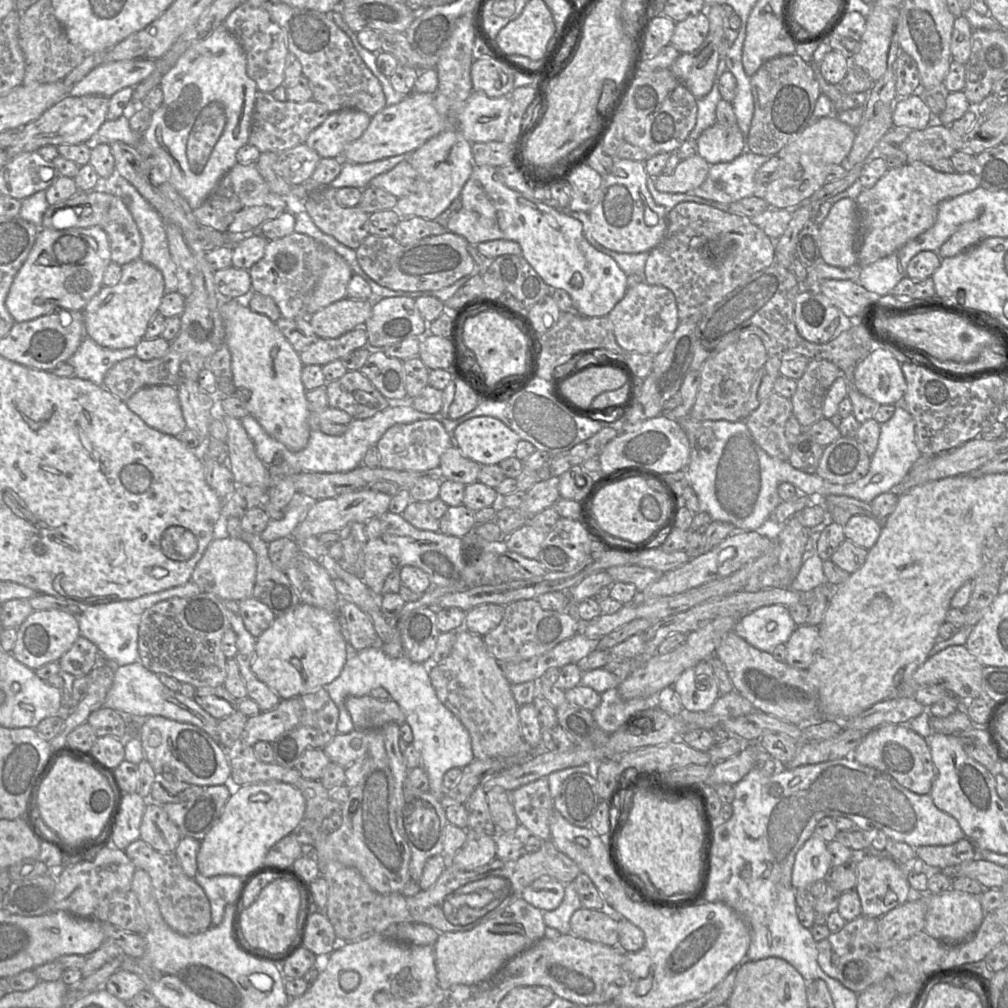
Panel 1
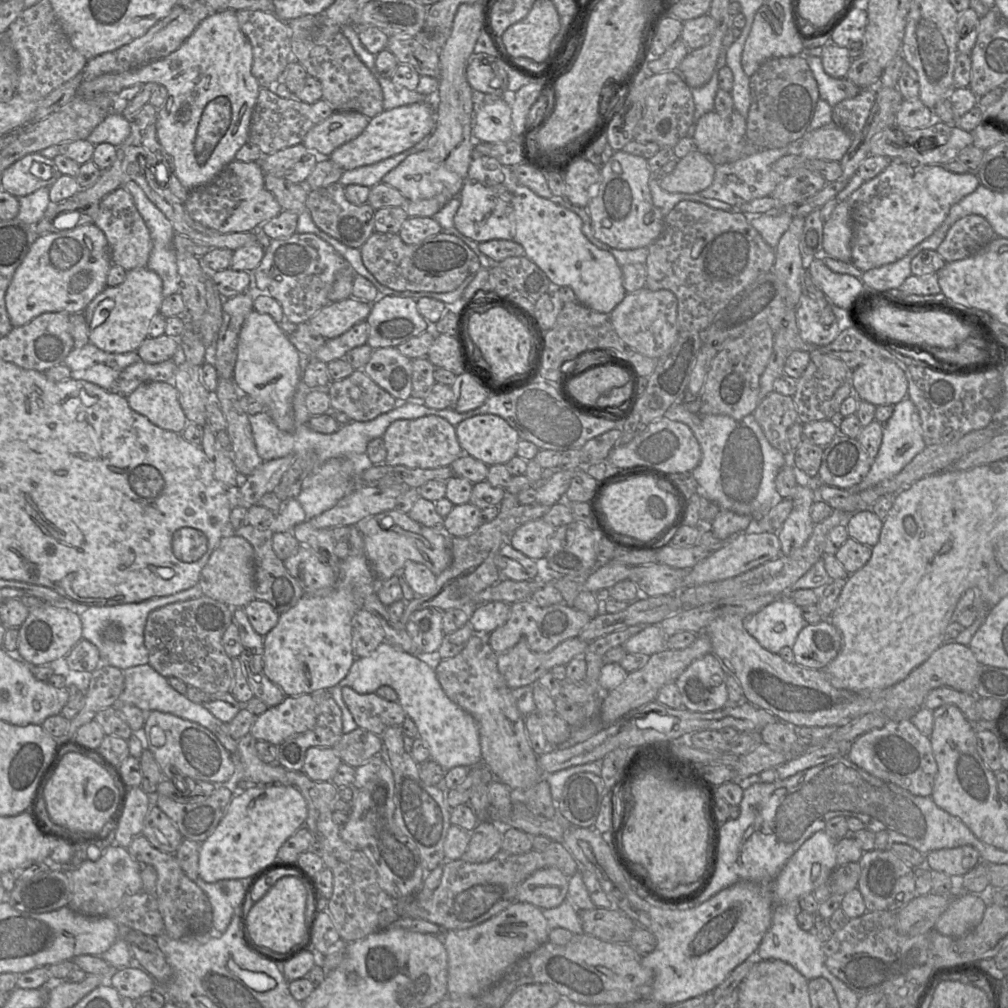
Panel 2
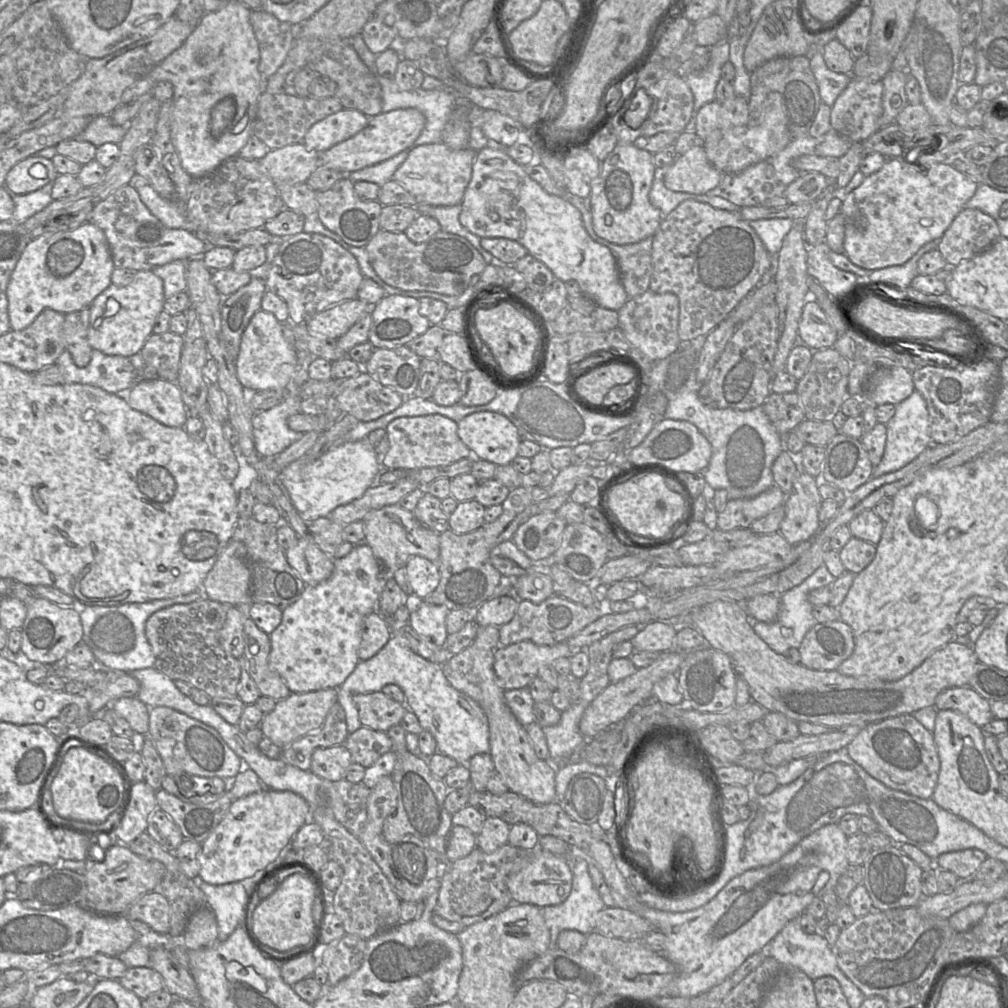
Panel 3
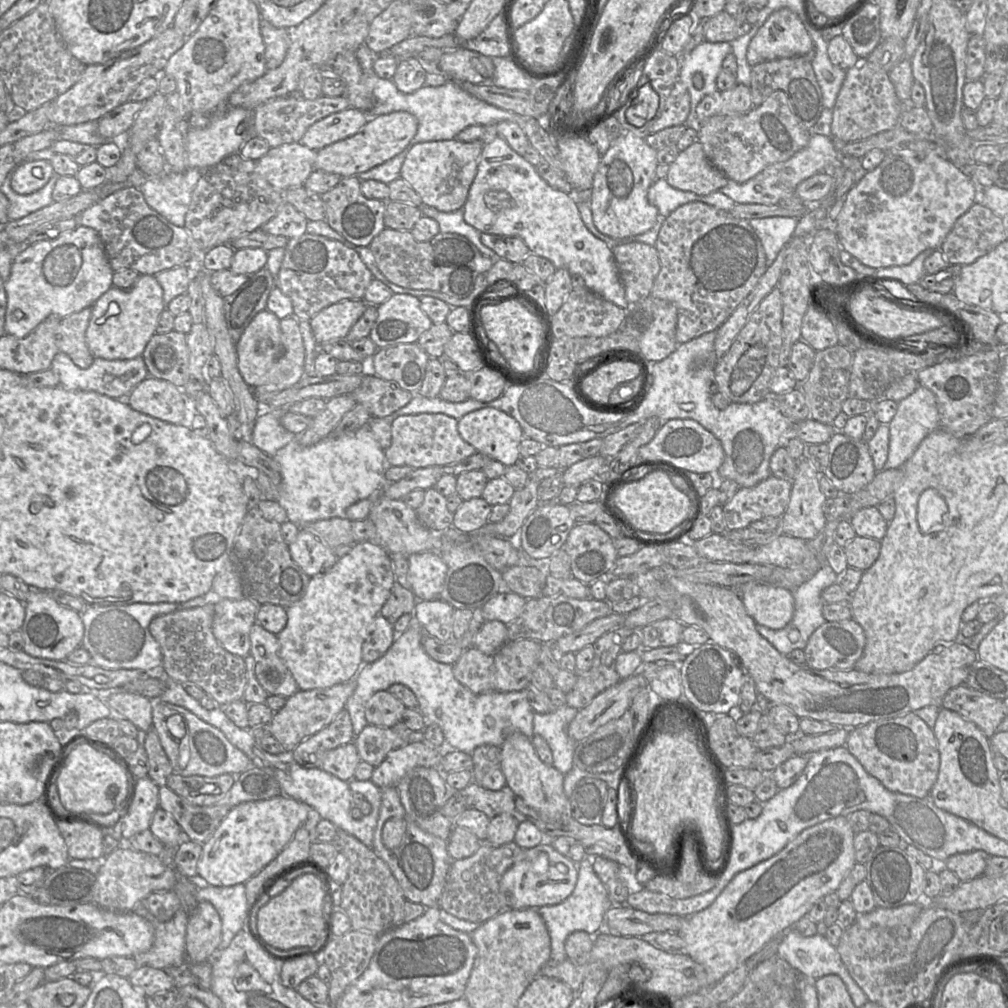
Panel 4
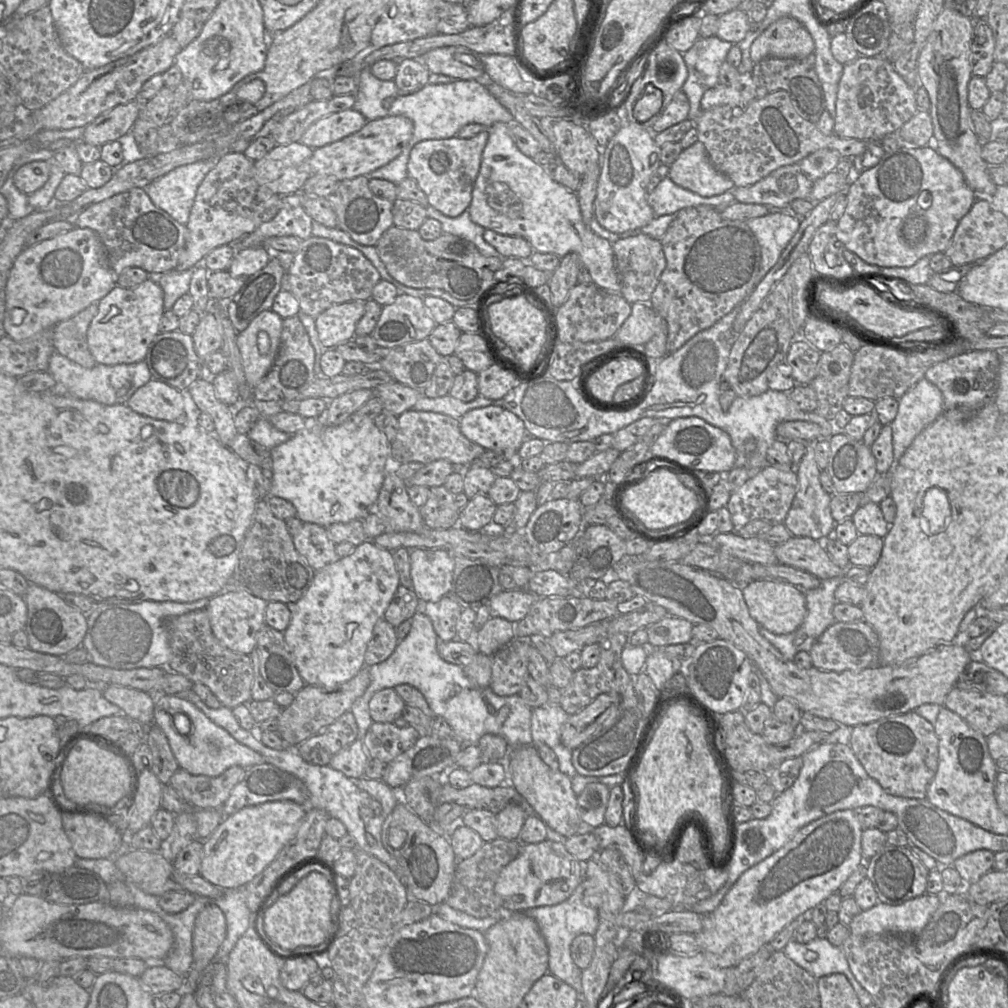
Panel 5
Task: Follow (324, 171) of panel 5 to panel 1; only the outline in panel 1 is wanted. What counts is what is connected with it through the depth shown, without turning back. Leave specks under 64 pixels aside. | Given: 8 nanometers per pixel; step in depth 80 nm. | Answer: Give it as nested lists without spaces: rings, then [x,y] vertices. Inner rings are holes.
[[[413,91],[398,104],[386,106],[371,117],[368,128],[360,138],[345,148],[341,159],[345,162],[363,164],[412,153],[444,130],[445,118],[435,107],[435,94]]]

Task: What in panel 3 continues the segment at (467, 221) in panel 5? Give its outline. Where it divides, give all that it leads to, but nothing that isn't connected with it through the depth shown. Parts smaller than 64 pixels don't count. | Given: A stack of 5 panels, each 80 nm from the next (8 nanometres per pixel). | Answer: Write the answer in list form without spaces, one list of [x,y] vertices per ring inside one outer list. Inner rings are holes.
[[[417,204],[416,208],[418,209],[419,214],[424,214],[436,219],[440,224],[441,231],[456,234],[468,240],[473,245],[473,247],[482,255],[487,265],[509,265],[503,264],[500,260],[486,251],[480,244],[480,238],[472,234],[461,225],[459,221],[459,215],[462,210],[461,204],[448,207]]]

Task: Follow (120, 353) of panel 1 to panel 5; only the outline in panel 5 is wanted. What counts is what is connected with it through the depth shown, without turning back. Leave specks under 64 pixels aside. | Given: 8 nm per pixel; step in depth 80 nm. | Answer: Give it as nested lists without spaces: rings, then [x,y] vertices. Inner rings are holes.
[[[55,351],[50,357],[47,371],[55,379],[56,389],[76,398],[94,400],[105,405],[125,404],[138,388],[152,379],[144,360],[116,365],[96,363],[91,368],[85,368]]]

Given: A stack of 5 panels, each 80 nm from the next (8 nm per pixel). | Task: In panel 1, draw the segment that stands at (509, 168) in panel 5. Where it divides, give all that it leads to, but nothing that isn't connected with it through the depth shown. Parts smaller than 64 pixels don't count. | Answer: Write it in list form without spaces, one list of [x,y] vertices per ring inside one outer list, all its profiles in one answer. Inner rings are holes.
[[[473,164],[472,173],[465,183],[464,187],[462,188],[459,197],[461,200],[461,206],[459,210],[452,214],[451,217],[448,219],[446,223],[446,229],[448,231],[461,236],[465,241],[473,245],[492,240],[511,240],[517,242],[522,249],[522,256],[537,272],[541,279],[551,288],[551,290],[563,289],[569,294],[573,302],[573,310],[579,315],[590,318],[599,316],[606,317],[614,308],[614,306],[624,297],[628,288],[628,276],[621,270],[621,268],[617,265],[613,258],[597,251],[589,244],[589,242],[583,236],[582,223],[575,218],[558,212],[556,209],[544,204],[541,201],[528,200],[521,193],[508,188],[500,180],[500,175],[497,168],[488,165],[474,166]]]

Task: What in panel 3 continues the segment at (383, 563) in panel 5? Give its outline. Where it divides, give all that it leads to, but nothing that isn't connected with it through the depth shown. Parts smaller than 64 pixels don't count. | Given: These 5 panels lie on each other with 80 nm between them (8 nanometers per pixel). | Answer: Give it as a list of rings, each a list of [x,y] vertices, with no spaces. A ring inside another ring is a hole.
[[[356,544],[349,554],[334,560],[334,570],[329,579],[317,585],[306,585],[300,598],[283,610],[281,623],[269,634],[271,651],[268,662],[269,667],[282,678],[291,693],[304,693],[330,688],[337,689],[341,684],[343,684],[360,661],[358,650],[362,640],[364,620],[371,612],[378,611],[379,597],[384,590],[388,578],[390,577],[392,577],[392,574],[388,572],[381,562],[375,557],[368,544]]]

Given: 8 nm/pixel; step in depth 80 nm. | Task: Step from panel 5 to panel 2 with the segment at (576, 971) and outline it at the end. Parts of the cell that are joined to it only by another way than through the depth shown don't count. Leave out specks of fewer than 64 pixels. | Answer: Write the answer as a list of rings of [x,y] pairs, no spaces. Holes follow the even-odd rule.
[[[579,870],[569,878],[568,893],[563,902],[556,908],[541,910],[549,930],[565,928],[573,934],[583,934],[581,912],[594,908]]]

